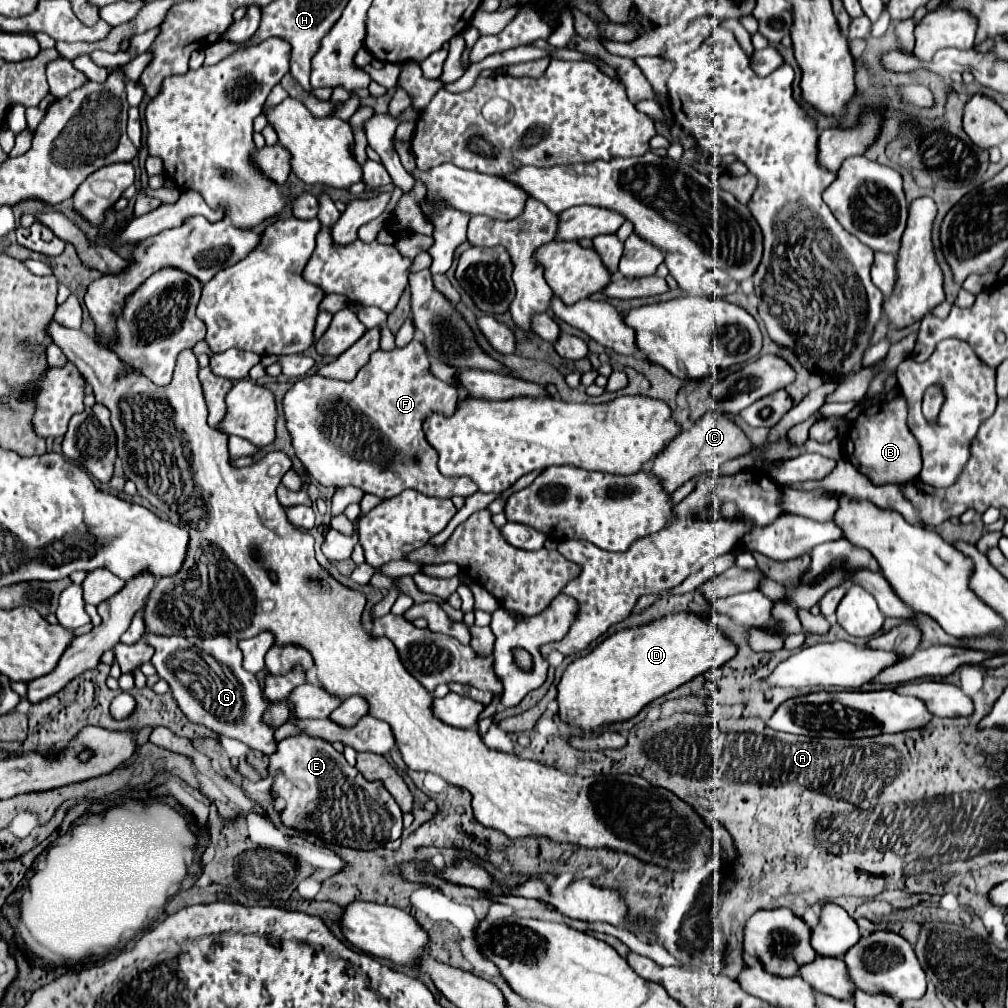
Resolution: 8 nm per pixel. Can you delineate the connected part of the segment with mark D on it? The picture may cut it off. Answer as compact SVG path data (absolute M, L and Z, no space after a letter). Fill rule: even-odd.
M671 614L647 626L615 632L565 668L557 684L559 718L585 734L607 724L625 722L655 698L711 668L723 666L735 650L715 622L695 614Z

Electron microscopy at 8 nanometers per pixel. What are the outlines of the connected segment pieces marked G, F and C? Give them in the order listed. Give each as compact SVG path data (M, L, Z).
M145 632L145 636L147 636L147 642L153 644L153 648L155 648L151 662L159 674L159 678L163 678L169 684L173 698L177 700L179 708L189 718L189 722L201 724L219 736L229 736L229 738L241 740L249 748L263 752L267 756L273 754L273 750L277 748L273 742L275 728L265 726L265 722L261 722L261 714L265 712L265 706L267 706L267 702L261 696L261 684L257 682L257 678L251 672L243 670L241 652L235 642L231 642L227 636L215 636L211 640L181 638L181 636L155 636L155 634L147 634L147 632Z
M411 340L405 348L395 348L391 352L377 350L351 382L325 378L319 374L299 378L283 398L283 410L297 458L321 486L357 486L379 498L393 498L407 488L419 490L425 496L465 498L477 492L477 486L465 476L447 478L437 470L437 452L427 444L421 428L431 414L439 412L453 416L457 410L457 400L457 390L429 372L425 346L419 340Z
M721 410L715 412L707 412L693 428L683 430L663 452L661 456L657 456L651 464L651 474L659 478L661 488L667 490L669 494L675 492L681 484L685 484L687 480L701 476L705 472L717 470L725 460L741 456L745 452L749 452L753 448L753 444L747 440L747 436L743 434L743 430L733 424Z

